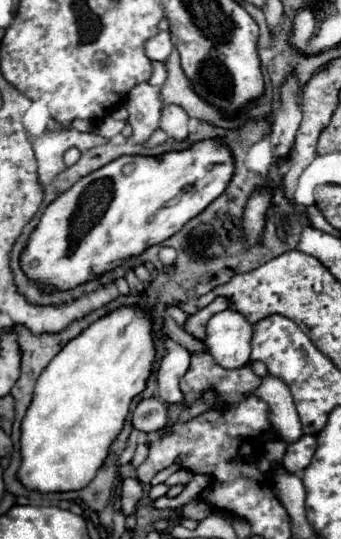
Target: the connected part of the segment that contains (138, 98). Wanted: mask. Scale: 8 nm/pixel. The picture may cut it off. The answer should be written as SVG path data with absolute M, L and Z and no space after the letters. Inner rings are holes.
M140 83L128 93L124 105L130 113L128 123L134 129L130 139L134 143L146 143L150 135L158 129L160 113L164 107L160 99L160 87L152 87L150 83Z

